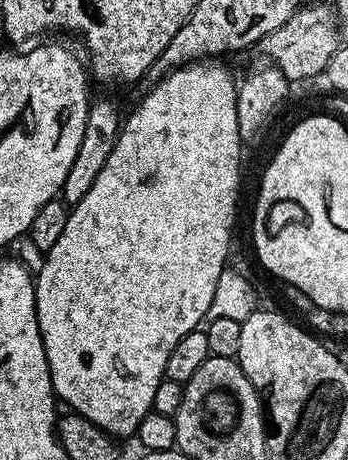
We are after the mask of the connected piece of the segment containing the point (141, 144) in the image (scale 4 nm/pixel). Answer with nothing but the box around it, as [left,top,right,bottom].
[35,62,243,438]

